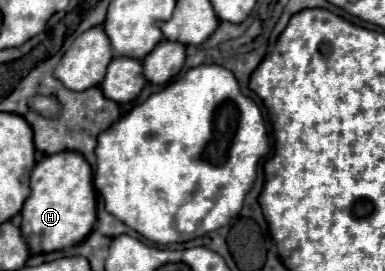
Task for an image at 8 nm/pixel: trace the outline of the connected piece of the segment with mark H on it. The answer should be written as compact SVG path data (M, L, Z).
M79 152L45 156L31 172L31 194L21 210L21 234L35 254L71 248L87 238L97 220L93 174Z

